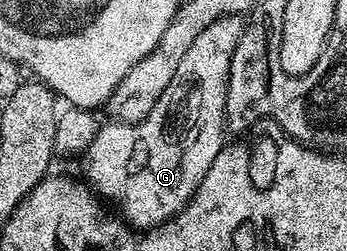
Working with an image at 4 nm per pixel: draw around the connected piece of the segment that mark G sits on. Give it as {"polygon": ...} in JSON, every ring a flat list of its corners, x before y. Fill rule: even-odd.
{"polygon":[[236,16,212,22,188,46,188,54,180,58,176,74,158,95,148,118,139,124,103,123,87,146,85,179,103,201,115,204,121,219,131,228,149,230,171,220,190,201,204,174,208,174,208,166,220,154,228,70,243,27]]}

